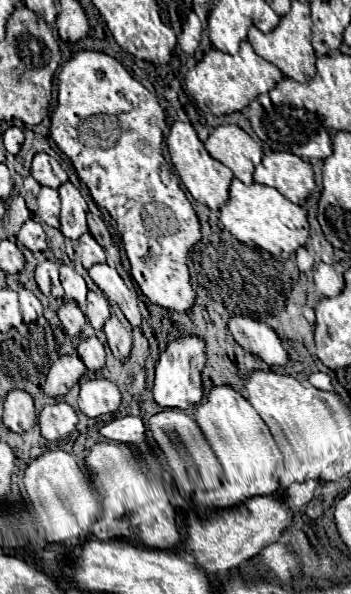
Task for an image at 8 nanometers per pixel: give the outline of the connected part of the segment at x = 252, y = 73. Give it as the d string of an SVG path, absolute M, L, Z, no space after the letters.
M244 40L240 44L240 52L234 56L224 54L214 48L210 52L206 52L204 58L186 72L184 86L192 94L194 102L198 104L198 108L202 112L222 116L222 114L230 114L236 110L244 110L250 100L254 100L260 94L270 92L270 88L274 88L274 84L282 78L284 78L284 74L280 72L280 68L276 68L274 64L270 64L268 60L258 56L252 50L250 42Z

